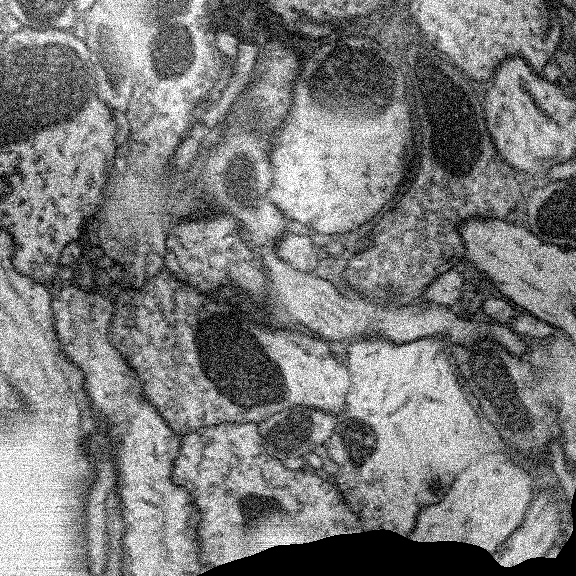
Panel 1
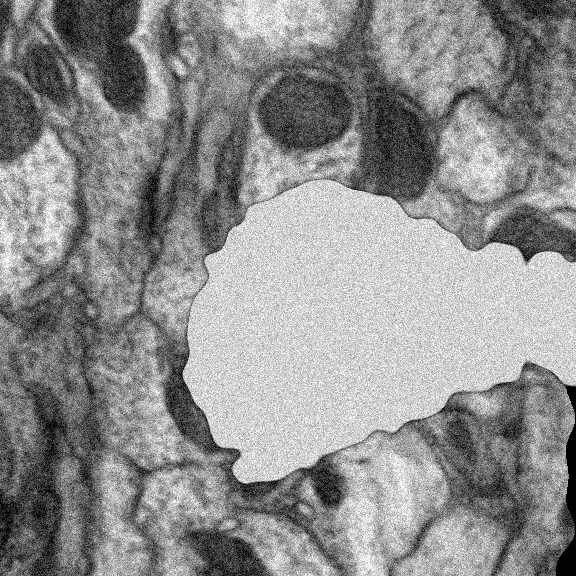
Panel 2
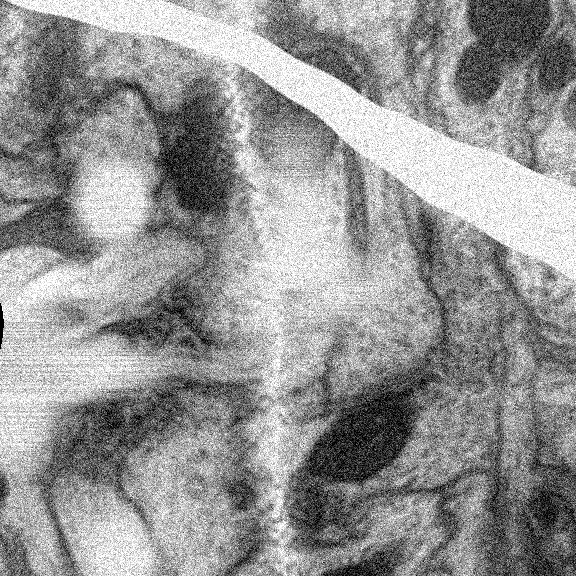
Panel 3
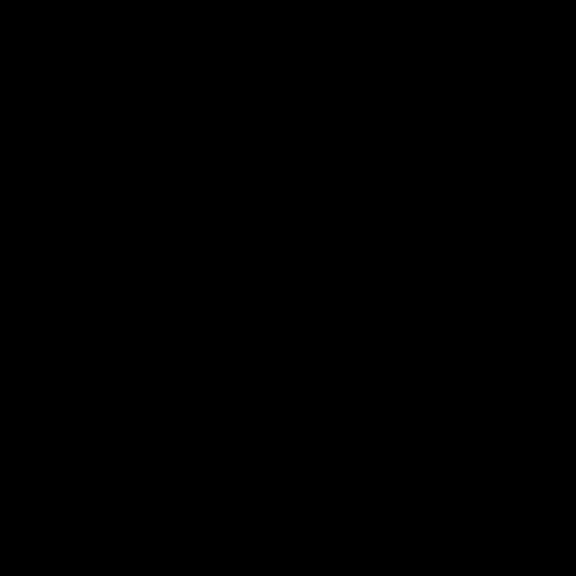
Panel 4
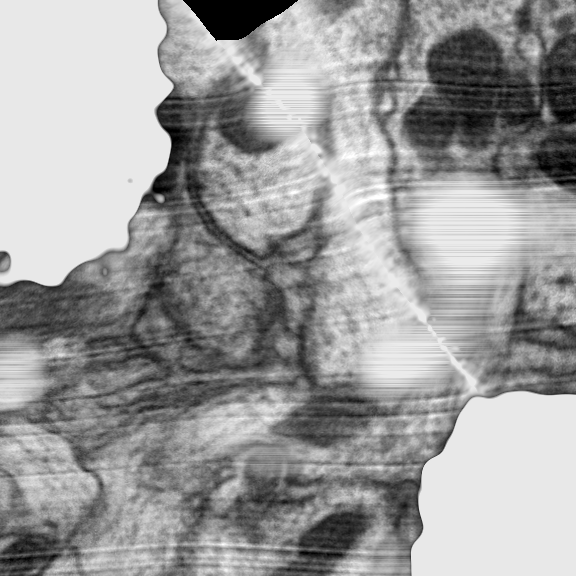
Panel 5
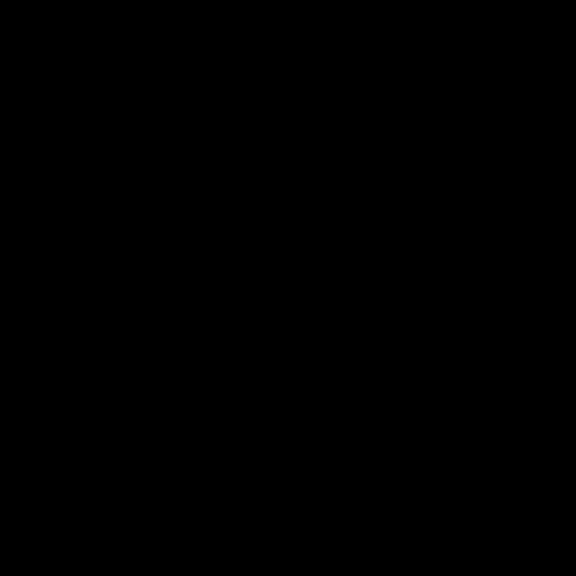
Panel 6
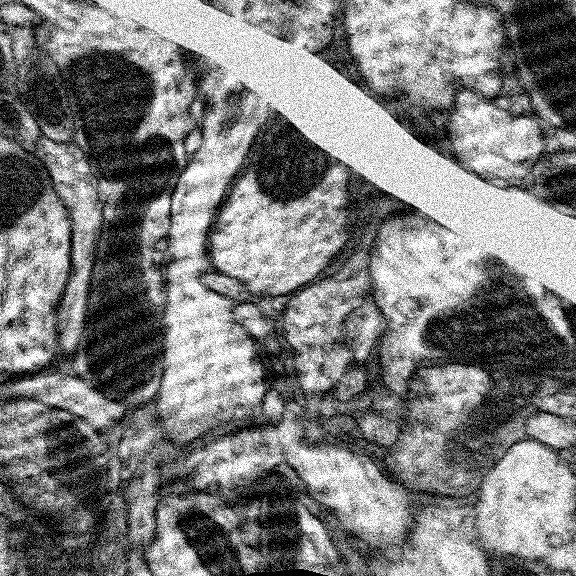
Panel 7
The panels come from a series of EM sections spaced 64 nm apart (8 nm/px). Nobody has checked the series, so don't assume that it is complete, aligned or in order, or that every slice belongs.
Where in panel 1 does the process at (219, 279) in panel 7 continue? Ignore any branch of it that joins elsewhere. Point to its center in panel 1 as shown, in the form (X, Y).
(296, 249)

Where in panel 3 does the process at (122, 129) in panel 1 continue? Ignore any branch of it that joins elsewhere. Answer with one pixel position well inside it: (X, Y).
(536, 122)

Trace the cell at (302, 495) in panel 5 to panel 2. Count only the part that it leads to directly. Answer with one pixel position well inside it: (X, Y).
(241, 501)

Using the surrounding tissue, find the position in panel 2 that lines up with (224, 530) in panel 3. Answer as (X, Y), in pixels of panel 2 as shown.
(346, 525)

